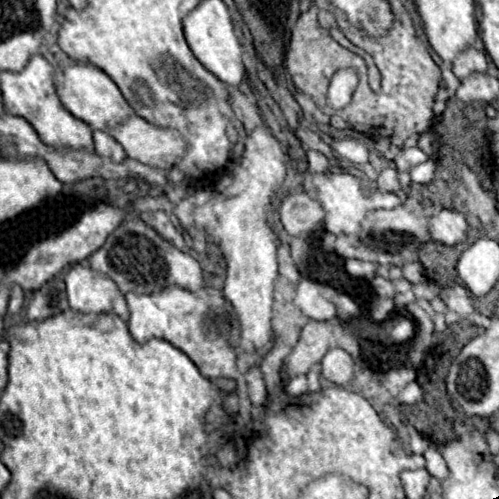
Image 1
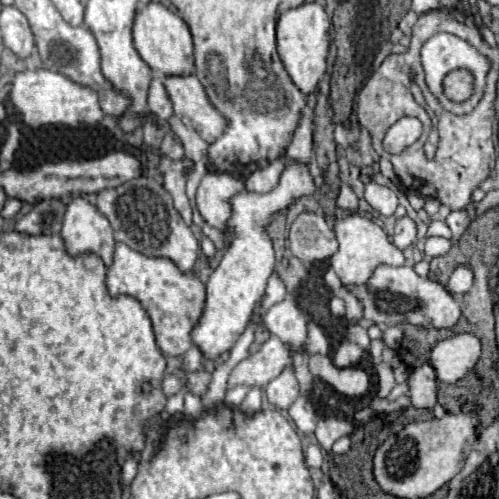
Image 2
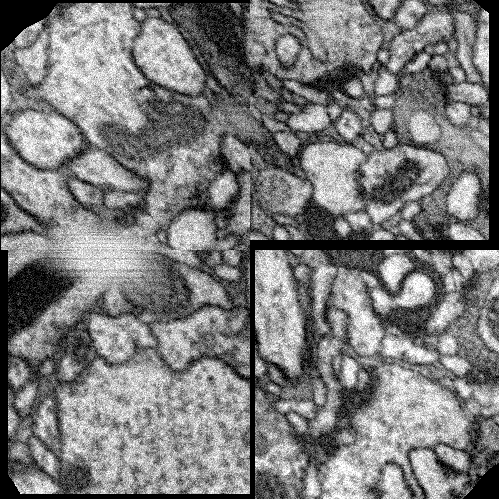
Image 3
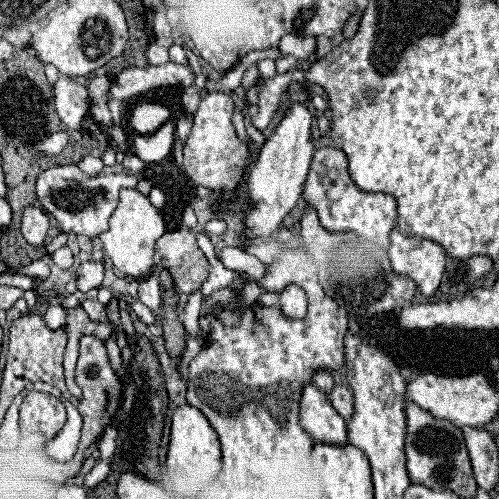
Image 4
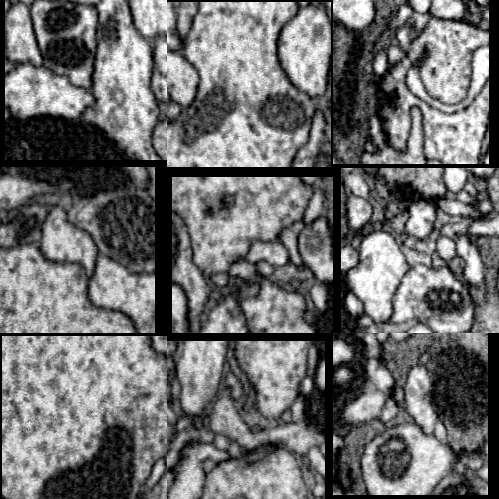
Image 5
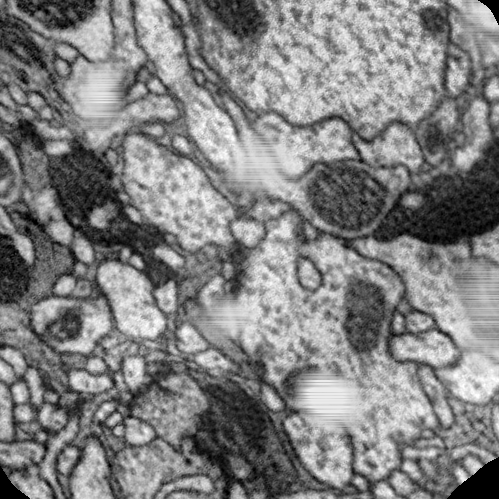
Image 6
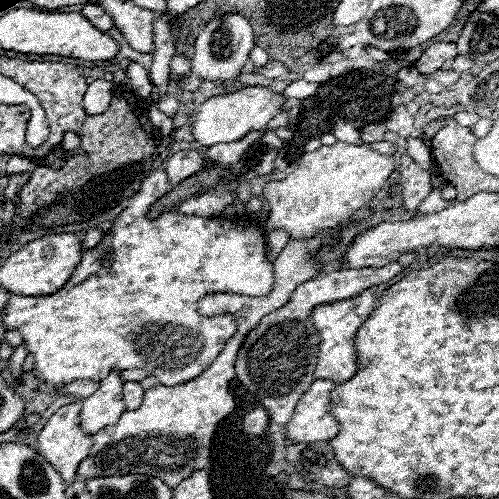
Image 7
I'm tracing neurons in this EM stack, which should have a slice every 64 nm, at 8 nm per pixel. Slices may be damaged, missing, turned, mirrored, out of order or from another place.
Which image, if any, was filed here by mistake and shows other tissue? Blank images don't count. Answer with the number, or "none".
none

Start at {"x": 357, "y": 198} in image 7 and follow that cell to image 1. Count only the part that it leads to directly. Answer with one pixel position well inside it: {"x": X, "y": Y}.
{"x": 339, "y": 366}

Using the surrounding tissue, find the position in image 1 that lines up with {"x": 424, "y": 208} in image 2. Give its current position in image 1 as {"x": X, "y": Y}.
{"x": 393, "y": 142}

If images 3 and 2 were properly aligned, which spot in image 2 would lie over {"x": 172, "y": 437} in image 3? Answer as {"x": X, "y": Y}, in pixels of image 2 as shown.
{"x": 63, "y": 347}

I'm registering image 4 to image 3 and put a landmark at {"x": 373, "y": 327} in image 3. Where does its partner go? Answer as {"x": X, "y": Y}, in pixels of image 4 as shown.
{"x": 205, "y": 115}

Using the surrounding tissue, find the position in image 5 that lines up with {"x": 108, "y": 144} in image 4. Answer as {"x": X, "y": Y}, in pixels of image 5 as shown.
{"x": 379, "y": 350}

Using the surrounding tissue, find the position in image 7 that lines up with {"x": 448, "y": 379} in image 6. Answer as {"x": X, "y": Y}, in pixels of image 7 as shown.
{"x": 73, "y": 407}

